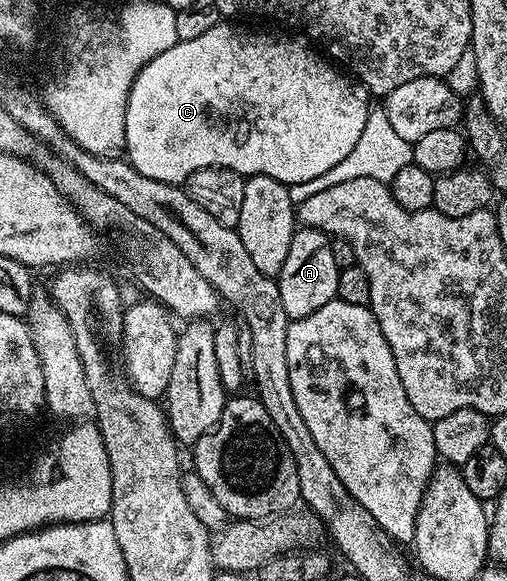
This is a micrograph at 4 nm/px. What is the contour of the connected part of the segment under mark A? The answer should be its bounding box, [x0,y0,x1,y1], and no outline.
[277,227,340,320]

